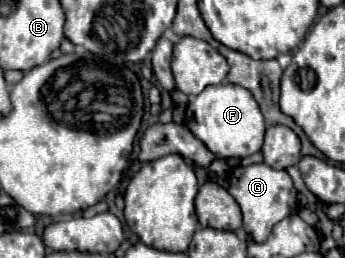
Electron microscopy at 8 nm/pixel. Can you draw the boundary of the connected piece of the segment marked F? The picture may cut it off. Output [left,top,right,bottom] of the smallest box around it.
[185,83,265,159]

